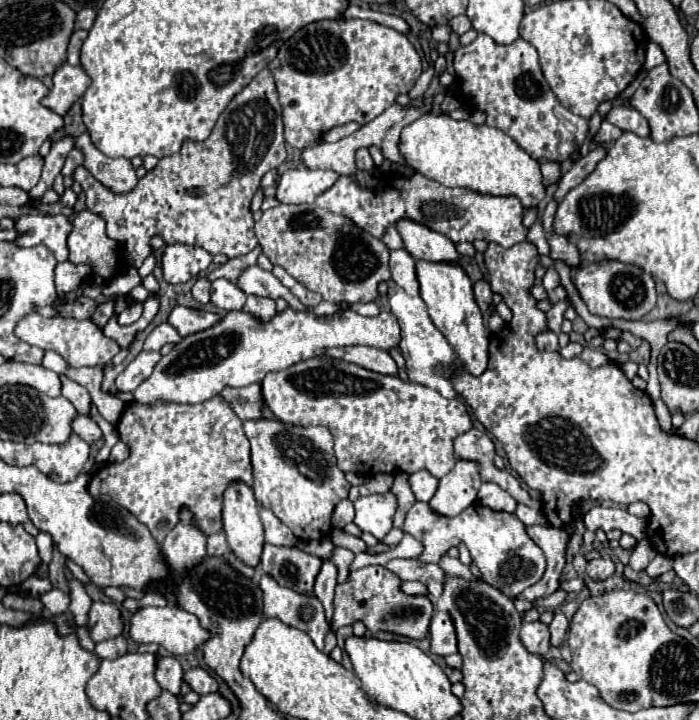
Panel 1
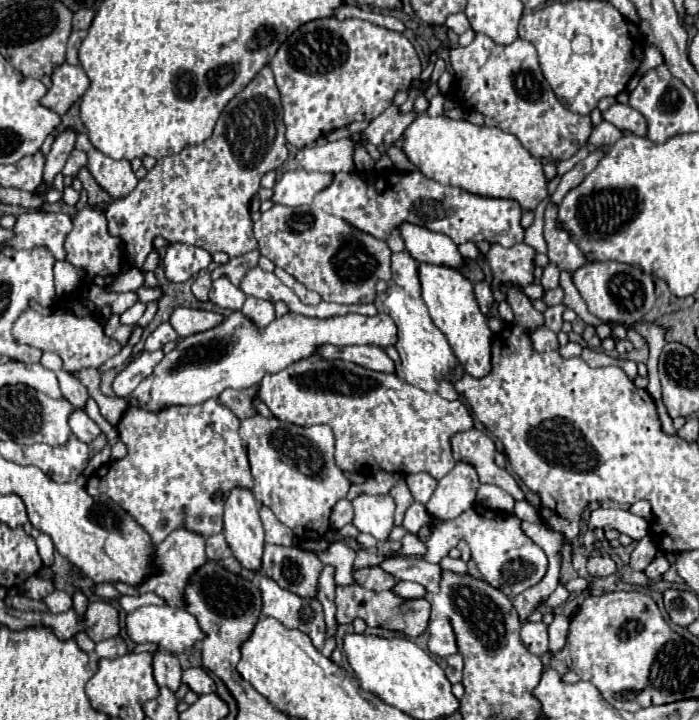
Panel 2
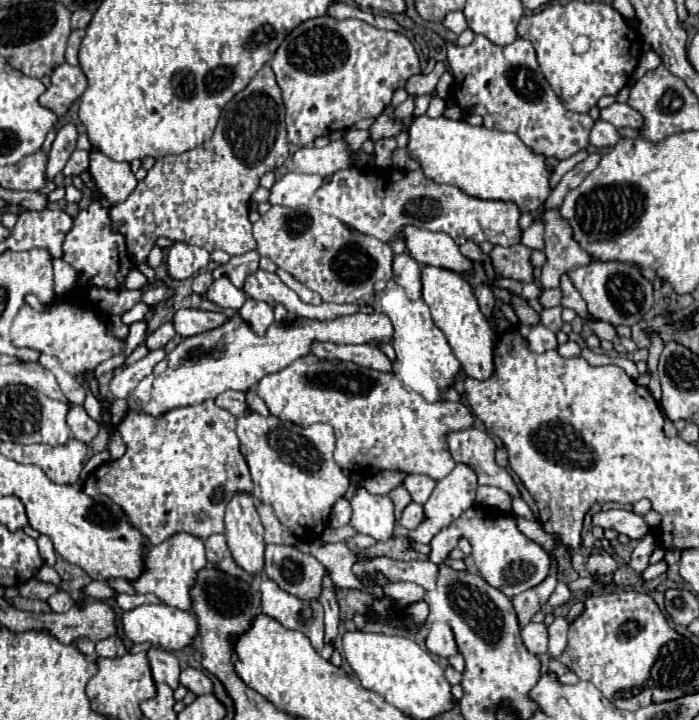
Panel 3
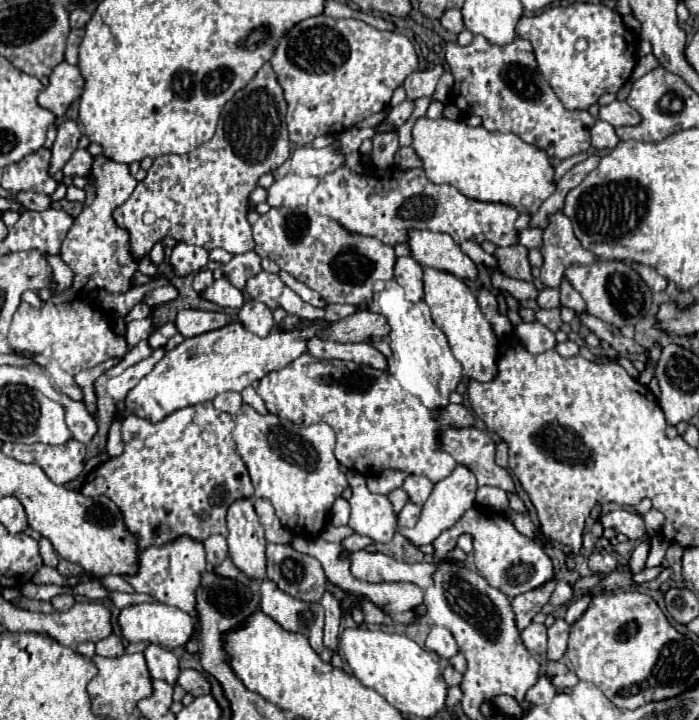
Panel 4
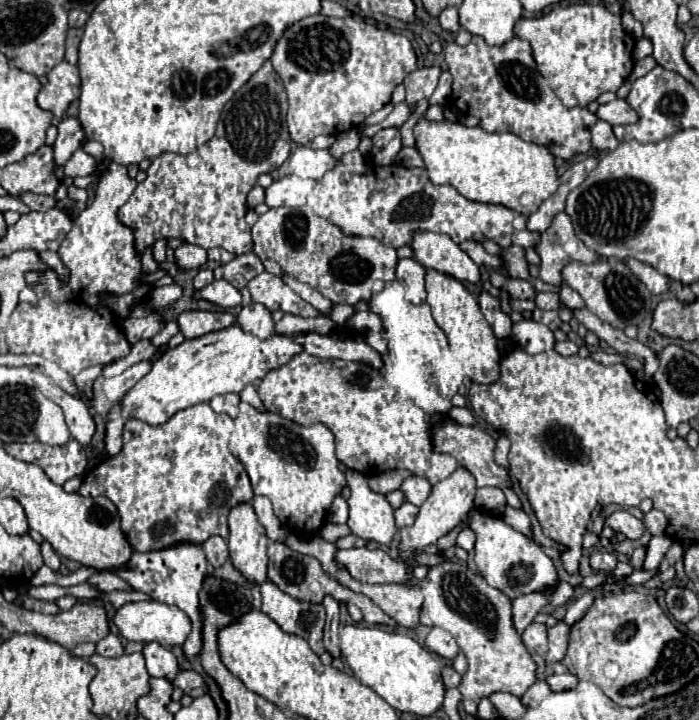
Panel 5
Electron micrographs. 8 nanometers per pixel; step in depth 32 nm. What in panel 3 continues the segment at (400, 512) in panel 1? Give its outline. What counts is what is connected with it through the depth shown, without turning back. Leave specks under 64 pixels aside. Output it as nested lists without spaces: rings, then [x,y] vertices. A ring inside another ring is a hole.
[[[396,486],[392,492],[390,492],[390,498],[396,506],[396,522],[400,522],[400,512],[412,502],[412,496],[408,494],[408,490],[404,486]]]

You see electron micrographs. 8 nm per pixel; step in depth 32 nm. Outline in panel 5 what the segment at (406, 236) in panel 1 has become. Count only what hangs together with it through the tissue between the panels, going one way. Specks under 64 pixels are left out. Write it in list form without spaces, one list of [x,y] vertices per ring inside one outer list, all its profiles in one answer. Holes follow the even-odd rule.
[[[414,232],[410,244],[414,258],[424,268],[434,268],[442,274],[450,274],[462,282],[476,284],[480,280],[480,270],[464,250],[452,242],[450,236],[434,232]]]

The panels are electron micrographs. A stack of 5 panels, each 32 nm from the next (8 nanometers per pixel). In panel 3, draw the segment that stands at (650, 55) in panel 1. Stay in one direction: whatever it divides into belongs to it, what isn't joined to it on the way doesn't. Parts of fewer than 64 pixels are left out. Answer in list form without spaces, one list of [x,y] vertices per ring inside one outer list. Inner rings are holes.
[[[648,50],[644,56],[642,56],[642,60],[640,60],[640,64],[638,64],[638,68],[636,68],[636,72],[634,72],[634,78],[642,78],[648,70],[654,70],[654,68],[658,68],[660,66],[660,56],[654,52],[654,50]]]

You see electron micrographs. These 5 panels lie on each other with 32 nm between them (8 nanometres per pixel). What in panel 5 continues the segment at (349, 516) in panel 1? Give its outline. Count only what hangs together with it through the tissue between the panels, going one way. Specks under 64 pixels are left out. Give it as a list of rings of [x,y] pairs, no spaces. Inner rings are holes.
[[[342,496],[334,498],[328,520],[334,522],[334,524],[346,524],[346,520],[348,520],[348,502]]]

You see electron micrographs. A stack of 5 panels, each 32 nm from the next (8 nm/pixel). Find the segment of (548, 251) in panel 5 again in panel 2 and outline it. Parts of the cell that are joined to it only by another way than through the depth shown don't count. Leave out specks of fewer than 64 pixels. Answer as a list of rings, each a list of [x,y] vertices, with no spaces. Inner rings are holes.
[[[550,202],[544,212],[544,238],[548,242],[548,258],[550,258],[550,264],[544,268],[544,276],[542,276],[544,290],[552,290],[558,286],[560,270],[574,272],[586,262],[584,254],[572,242],[570,234],[560,226],[556,226],[556,218],[558,218],[556,214],[558,214],[558,206]]]

